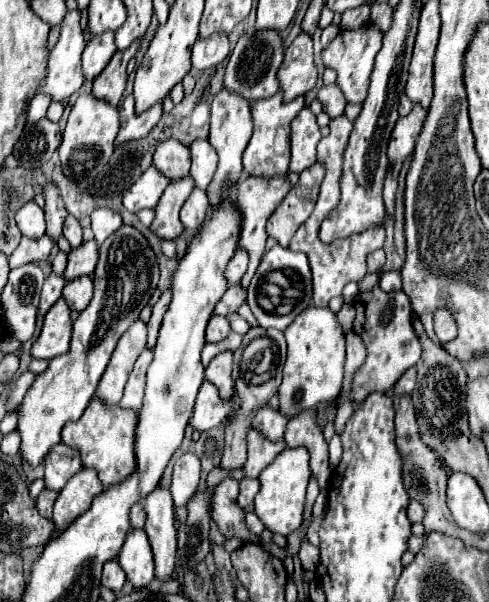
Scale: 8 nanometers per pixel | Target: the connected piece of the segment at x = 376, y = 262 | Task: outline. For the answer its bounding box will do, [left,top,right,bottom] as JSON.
[368,249,386,272]

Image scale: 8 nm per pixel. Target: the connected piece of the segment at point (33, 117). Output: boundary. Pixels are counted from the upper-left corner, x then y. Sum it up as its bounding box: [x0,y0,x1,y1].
[27,94,51,123]

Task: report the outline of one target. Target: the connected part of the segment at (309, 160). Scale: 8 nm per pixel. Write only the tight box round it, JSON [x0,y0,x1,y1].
[292,106,320,172]

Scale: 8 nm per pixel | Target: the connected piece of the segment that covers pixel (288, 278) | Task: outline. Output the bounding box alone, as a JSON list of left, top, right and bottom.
[248,244,312,330]

